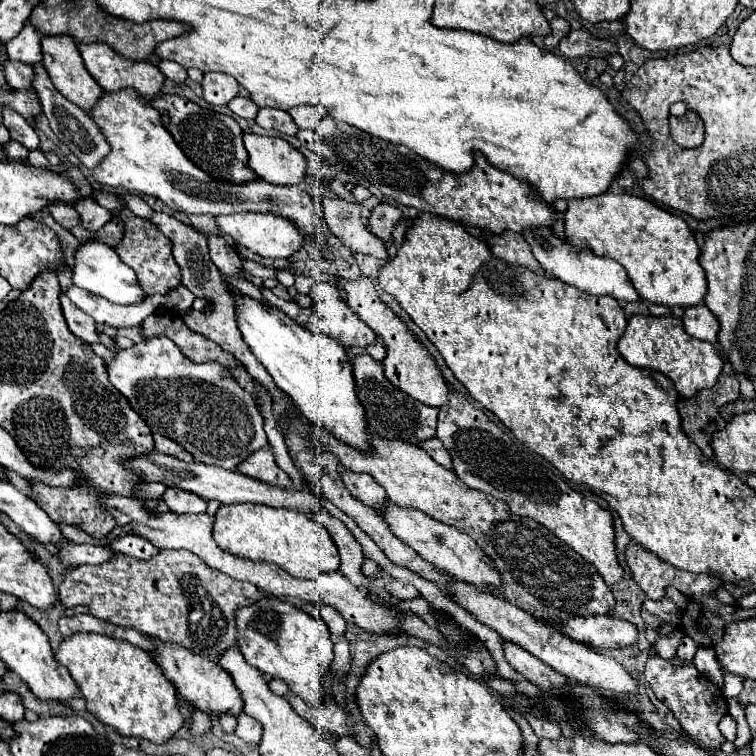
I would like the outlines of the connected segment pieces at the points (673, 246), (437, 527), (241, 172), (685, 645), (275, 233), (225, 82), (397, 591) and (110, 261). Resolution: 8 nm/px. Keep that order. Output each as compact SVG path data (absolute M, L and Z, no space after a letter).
M606 192L606 194L594 196L594 198L570 200L568 210L564 212L564 232L566 232L566 238L574 242L572 246L576 246L576 250L590 250L592 254L596 254L600 258L612 258L618 264L622 264L626 268L636 292L652 304L662 304L662 306L670 306L670 308L674 308L674 306L686 308L686 306L700 304L706 294L706 276L698 262L700 250L698 250L692 230L680 216L670 214L644 198L630 196L630 194Z
M386 502L384 506L374 506L374 510L378 510L392 534L396 534L396 538L406 542L406 546L416 550L416 554L420 554L426 562L432 562L438 570L450 574L456 580L470 582L474 586L488 586L500 582L500 574L494 572L494 564L490 562L490 558L464 532L436 522L416 508L400 508L392 502Z
M160 94L150 100L152 108L156 108L162 116L164 128L172 134L180 150L206 174L216 180L228 180L234 184L254 180L254 172L248 168L248 154L242 144L242 130L232 116L224 116L212 110L204 110L190 100L176 94Z
M684 636L684 640L678 646L678 652L676 652L678 662L684 664L684 666L694 666L694 654L696 654L696 650L698 650L698 644L692 638Z
M230 214L230 216L216 216L216 226L220 236L228 236L230 242L238 248L248 248L250 252L262 256L262 258L288 258L302 246L302 236L298 228L276 216L276 214Z
M208 72L204 74L202 80L202 90L204 90L204 100L212 106L224 106L232 98L238 96L238 82L222 72Z
M392 582L392 584L388 584L386 586L386 590L394 596L394 598L398 598L398 600L414 600L414 598L420 598L420 592L414 588L414 586L404 586L404 584L400 584L400 582Z
M86 242L78 248L76 252L76 266L72 268L72 280L78 288L88 290L92 294L98 294L114 304L122 304L122 306L132 306L136 302L142 302L146 298L144 290L140 288L140 284L136 282L136 274L132 268L128 268L118 254L114 252L114 248L102 244L102 242Z

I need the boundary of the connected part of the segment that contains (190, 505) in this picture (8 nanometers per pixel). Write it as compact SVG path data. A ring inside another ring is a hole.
M166 488L162 500L176 514L200 514L200 512L206 512L206 500L196 496L196 494L188 494L184 490Z

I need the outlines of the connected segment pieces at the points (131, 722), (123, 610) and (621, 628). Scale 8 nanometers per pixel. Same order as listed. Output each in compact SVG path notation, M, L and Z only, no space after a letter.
M72 634L62 638L54 658L56 662L68 668L68 672L80 686L88 712L92 712L100 722L114 726L122 736L136 736L136 738L146 738L154 744L162 744L170 740L174 732L184 724L182 714L178 710L174 684L168 678L164 678L160 666L144 650L132 646L130 642L116 640L102 634Z
M160 550L150 560L116 554L104 564L82 564L70 570L60 584L60 602L64 608L70 610L76 606L86 606L90 614L100 620L120 624L124 628L134 628L160 642L186 646L194 654L206 656L210 660L218 660L224 650L236 644L234 612L240 610L240 606L252 606L252 602L258 602L260 598L264 598L264 594L254 584L232 580L230 576L208 568L208 564L196 558L196 554L186 550Z
M576 616L564 622L562 634L578 642L588 642L594 648L624 648L636 642L638 628L614 616Z

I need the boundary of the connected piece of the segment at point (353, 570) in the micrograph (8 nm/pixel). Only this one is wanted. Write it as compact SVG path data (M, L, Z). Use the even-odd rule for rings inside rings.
M324 508L318 510L318 514L312 514L314 520L318 520L320 524L324 524L332 536L332 540L336 542L338 546L338 552L340 552L340 572L344 578L348 578L352 584L356 586L364 586L364 588L370 588L374 578L368 578L362 574L362 562L364 562L364 554L362 554L362 548L360 544L356 542L356 538L348 532L348 528L338 520L334 518L332 514L328 514Z

